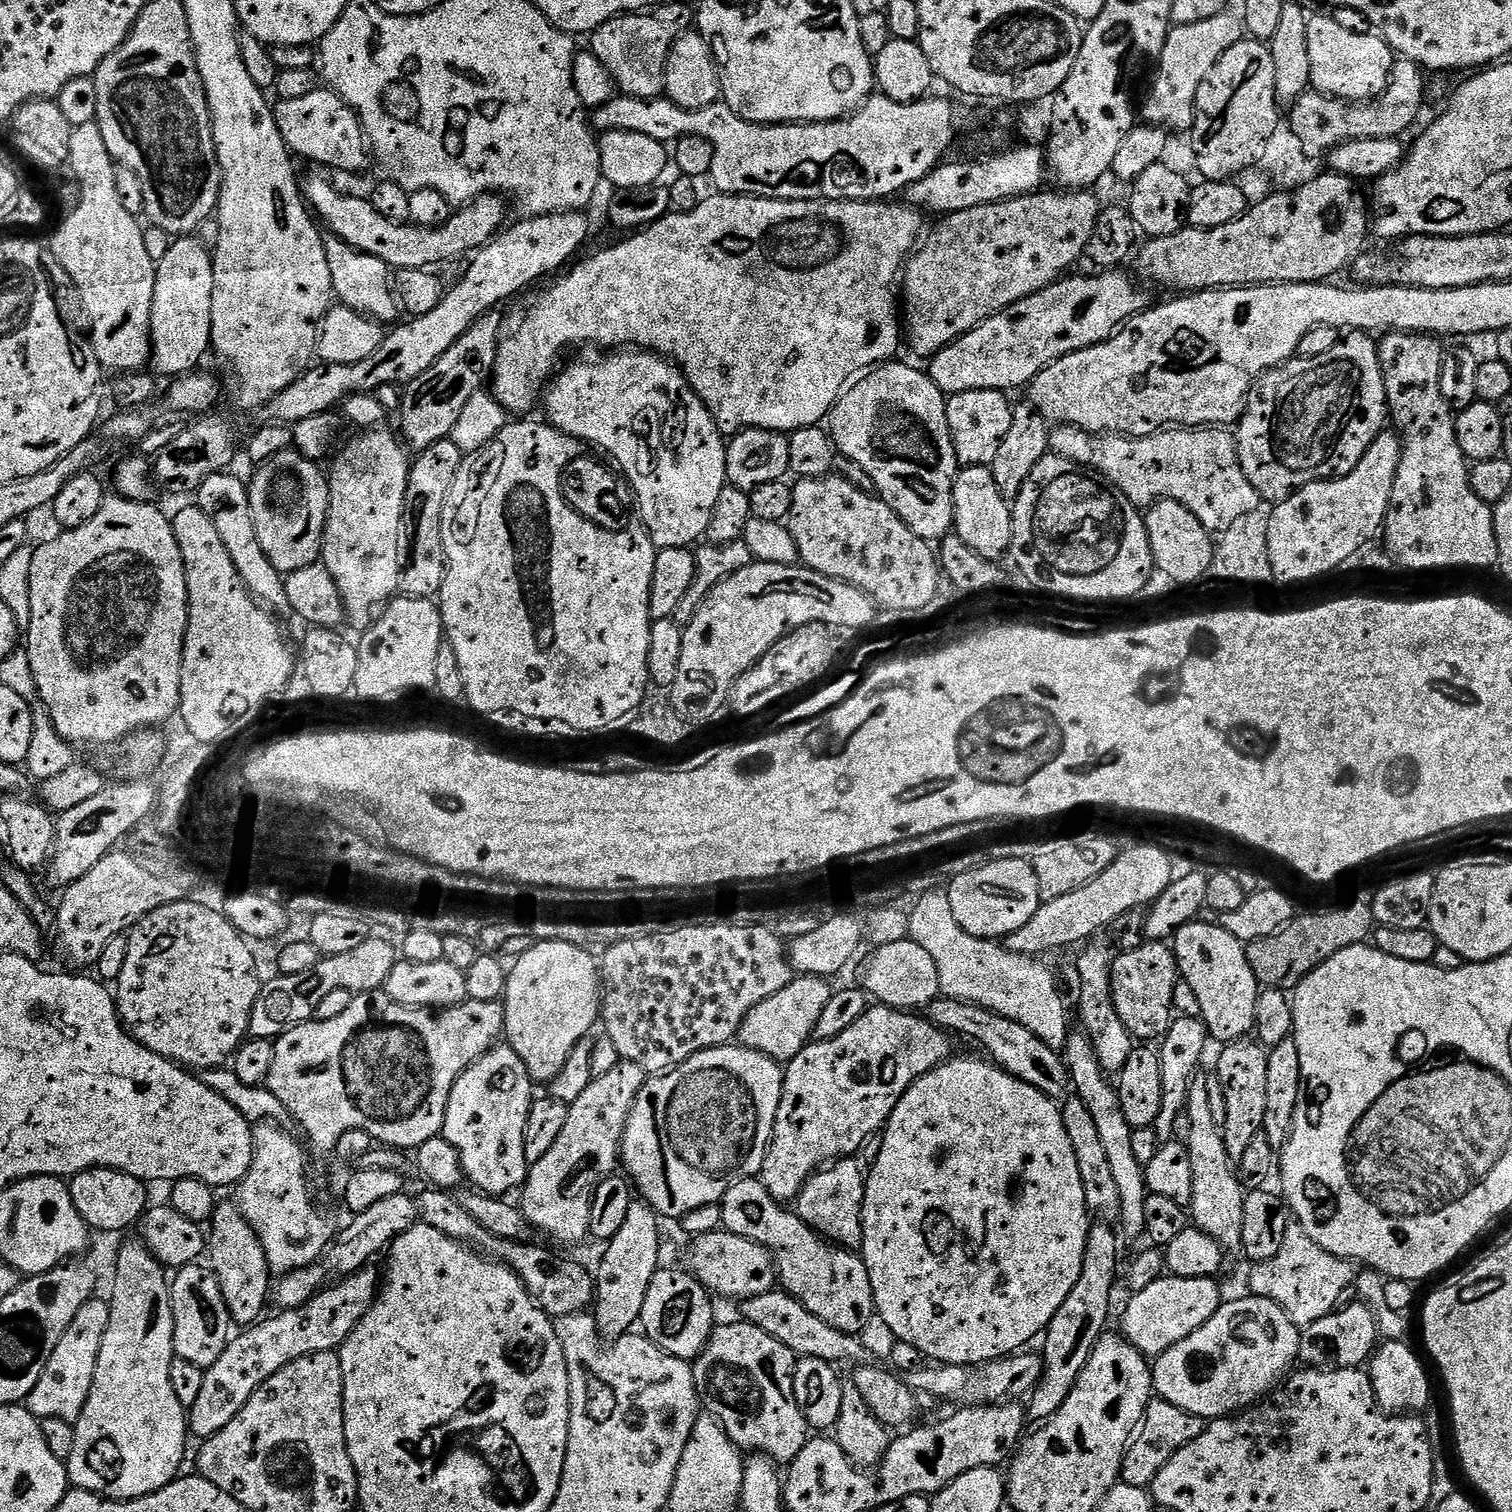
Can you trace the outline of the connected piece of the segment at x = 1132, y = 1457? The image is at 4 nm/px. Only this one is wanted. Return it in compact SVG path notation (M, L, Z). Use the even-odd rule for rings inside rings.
M1153 1398L1148 1404L1143 1424L1140 1425L1124 1454L1120 1480L1130 1486L1148 1488L1162 1470L1162 1466L1166 1466L1166 1462L1170 1462L1170 1458L1174 1458L1174 1454L1178 1454L1182 1446L1194 1442L1194 1438L1198 1438L1198 1434L1202 1434L1205 1427L1204 1418L1186 1413L1168 1401Z

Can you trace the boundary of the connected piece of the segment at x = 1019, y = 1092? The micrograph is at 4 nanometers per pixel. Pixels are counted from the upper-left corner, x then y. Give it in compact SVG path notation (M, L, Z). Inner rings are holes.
M953 1055L926 1075L919 1076L908 1087L882 1129L876 1161L872 1169L867 1169L864 1181L862 1259L870 1274L870 1286L876 1299L875 1315L886 1322L890 1330L894 1330L897 1340L918 1346L918 1350L929 1361L941 1365L979 1366L1027 1349L1027 1344L1036 1335L1037 1339L1047 1329L1054 1314L1058 1314L1058 1306L1066 1302L1066 1294L1074 1290L1074 1282L1078 1282L1078 1274L1082 1274L1082 1254L1086 1254L1086 1238L1090 1227L1086 1194L1082 1190L1082 1174L1078 1174L1078 1158L1074 1158L1070 1134L1066 1134L1064 1129L1061 1105L1045 1092L1022 1082L1017 1076L1011 1076L1000 1065L992 1063L991 1059L983 1059Z

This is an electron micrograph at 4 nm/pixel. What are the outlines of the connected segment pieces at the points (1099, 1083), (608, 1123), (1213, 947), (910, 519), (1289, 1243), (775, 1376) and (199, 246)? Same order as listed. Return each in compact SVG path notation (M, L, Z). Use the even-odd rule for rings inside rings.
M1076 1030L1068 1037L1062 1051L1064 1062L1068 1066L1071 1087L1075 1095L1086 1102L1086 1110L1094 1118L1094 1127L1098 1129L1098 1138L1106 1150L1106 1158L1110 1162L1110 1170L1114 1173L1114 1183L1118 1185L1120 1199L1119 1223L1124 1224L1124 1232L1130 1239L1136 1240L1145 1235L1146 1198L1150 1195L1148 1183L1144 1180L1145 1165L1134 1158L1134 1145L1130 1143L1132 1127L1126 1122L1126 1114L1122 1114L1120 1093L1110 1081L1109 1073L1102 1070L1098 1062L1098 1054L1094 1054L1094 1046L1088 1041L1083 1031Z
M621 1060L614 1070L595 1077L578 1102L568 1106L566 1126L558 1142L528 1170L522 1195L518 1200L525 1218L532 1227L560 1244L576 1244L589 1239L592 1227L592 1196L596 1187L617 1171L621 1163L621 1144L634 1100L642 1090L646 1074L642 1066Z
M1193 922L1182 926L1174 937L1174 951L1179 975L1190 987L1202 1006L1200 1019L1208 1028L1213 1041L1231 1042L1243 1040L1255 1029L1256 1007L1262 986L1256 980L1248 961L1248 949L1219 923Z
M885 362L861 375L836 401L827 417L826 428L837 453L868 472L875 495L886 501L894 514L898 514L898 518L918 534L918 538L939 542L954 528L952 487L958 471L950 422L946 418L948 401L946 393L933 382L927 371L919 372L908 364L896 363Z
M1292 1222L1289 1223L1285 1232L1282 1248L1278 1254L1261 1264L1253 1263L1250 1269L1252 1269L1252 1273L1248 1276L1248 1284L1252 1287L1249 1288L1251 1295L1261 1296L1270 1302L1274 1302L1296 1325L1307 1326L1318 1322L1318 1318L1326 1318L1331 1312L1337 1311L1342 1298L1342 1290L1352 1288L1356 1283L1358 1265L1354 1260L1338 1258L1334 1254L1322 1250L1322 1246L1315 1244L1306 1234L1306 1230L1302 1230L1300 1224Z
M739 1322L713 1327L708 1345L692 1364L696 1389L703 1411L716 1417L726 1434L737 1447L748 1454L769 1456L777 1465L787 1466L810 1439L810 1429L794 1394L794 1374L797 1355L778 1338L771 1337L758 1326Z
M173 239L170 250L166 250L166 258L157 263L154 282L150 324L152 331L150 368L157 377L172 378L181 370L196 370L201 367L200 359L206 354L209 355L212 342L213 294L212 252L199 239Z

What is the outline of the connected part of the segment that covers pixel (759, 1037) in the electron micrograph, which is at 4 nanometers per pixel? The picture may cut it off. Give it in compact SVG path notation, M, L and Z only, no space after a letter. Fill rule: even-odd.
M801 975L794 978L785 988L766 998L746 1018L740 1027L739 1043L743 1047L766 1054L771 1060L787 1062L803 1050L813 1039L818 1018L830 1002L834 991L827 979L819 976Z

